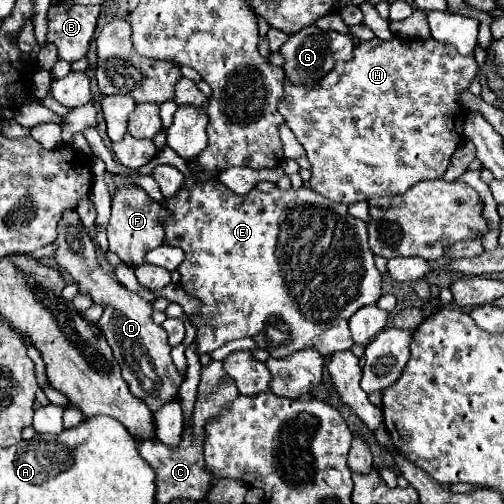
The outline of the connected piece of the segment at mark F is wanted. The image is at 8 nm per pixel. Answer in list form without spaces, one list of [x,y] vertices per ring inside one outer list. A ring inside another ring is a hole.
[[[122,187],[116,189],[112,197],[112,217],[108,223],[108,243],[110,251],[116,253],[128,267],[136,267],[144,263],[144,255],[162,245],[164,231],[160,227],[160,219],[166,217],[168,211],[164,211],[162,203],[156,203],[148,197],[148,193],[140,187]]]

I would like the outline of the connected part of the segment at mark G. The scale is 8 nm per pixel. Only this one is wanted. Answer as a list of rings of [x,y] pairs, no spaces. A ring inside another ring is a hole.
[[[316,25],[306,27],[304,31],[288,37],[288,41],[280,47],[280,53],[284,57],[284,73],[286,73],[286,81],[292,85],[302,85],[302,87],[316,87],[316,83],[328,75],[328,71],[332,71],[332,67],[338,61],[348,61],[352,57],[352,39],[334,31],[320,31]]]

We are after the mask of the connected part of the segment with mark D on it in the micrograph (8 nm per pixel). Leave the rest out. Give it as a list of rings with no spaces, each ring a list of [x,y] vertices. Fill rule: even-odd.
[[[74,209],[64,211],[64,217],[58,223],[58,237],[54,245],[54,259],[58,267],[72,277],[72,281],[78,285],[78,293],[90,295],[92,303],[102,305],[104,313],[98,321],[98,327],[102,329],[108,345],[112,347],[114,357],[120,363],[122,377],[126,379],[132,395],[142,399],[152,413],[160,411],[162,405],[176,401],[178,387],[184,379],[172,363],[166,331],[152,321],[152,309],[146,299],[142,299],[138,293],[128,291],[98,265],[94,241]]]

